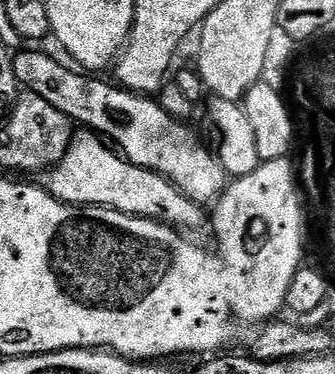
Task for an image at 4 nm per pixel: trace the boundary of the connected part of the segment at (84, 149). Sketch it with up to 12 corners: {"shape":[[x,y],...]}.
{"shape":[[76,130],[42,172],[74,207],[113,207],[184,233],[204,208],[157,171]]}

